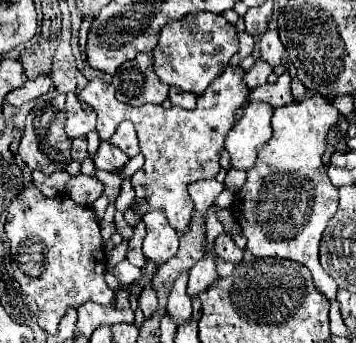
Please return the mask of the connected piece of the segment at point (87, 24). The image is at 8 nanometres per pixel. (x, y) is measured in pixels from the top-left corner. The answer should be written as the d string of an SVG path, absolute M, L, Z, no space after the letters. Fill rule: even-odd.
M86 16L82 21L80 31L79 31L79 49L81 52L81 56L84 60L87 59L85 48L88 42L88 34L89 34L92 21L93 21L92 16Z

